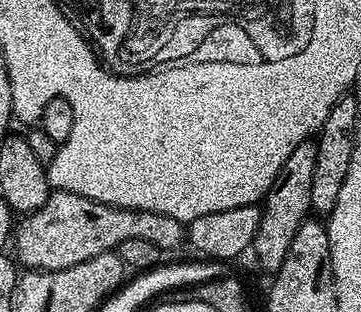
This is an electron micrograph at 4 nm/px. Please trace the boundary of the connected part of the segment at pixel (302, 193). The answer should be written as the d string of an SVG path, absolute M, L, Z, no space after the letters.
M312 139L304 140L295 150L291 150L287 162L279 170L273 185L269 187L263 203L260 205L261 221L259 230L253 239L251 249L252 255L257 255L257 260L269 271L269 274L276 274L283 266L283 258L287 258L287 250L291 250L291 242L295 242L295 230L303 223L311 212L311 182L315 178L315 158L317 157L317 146Z

